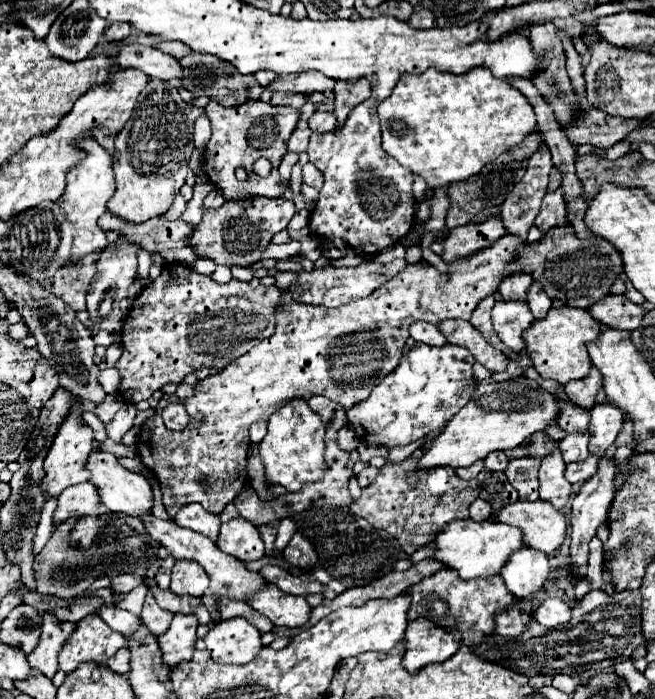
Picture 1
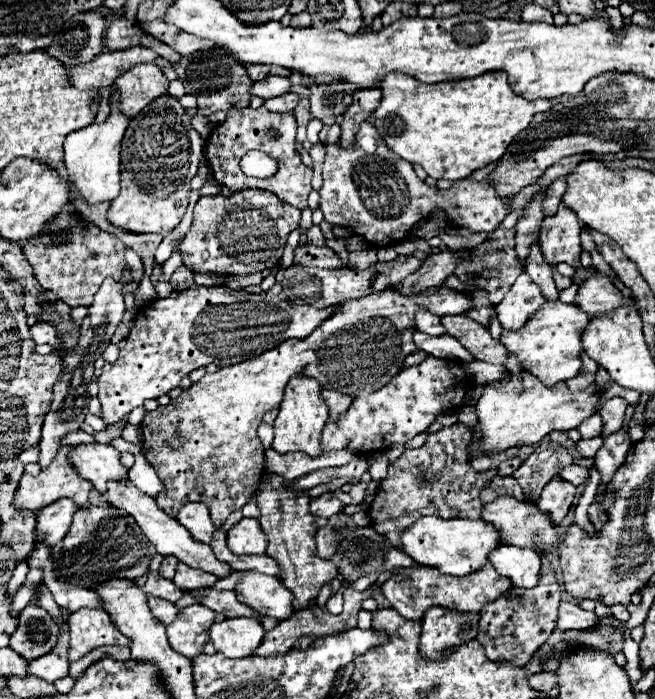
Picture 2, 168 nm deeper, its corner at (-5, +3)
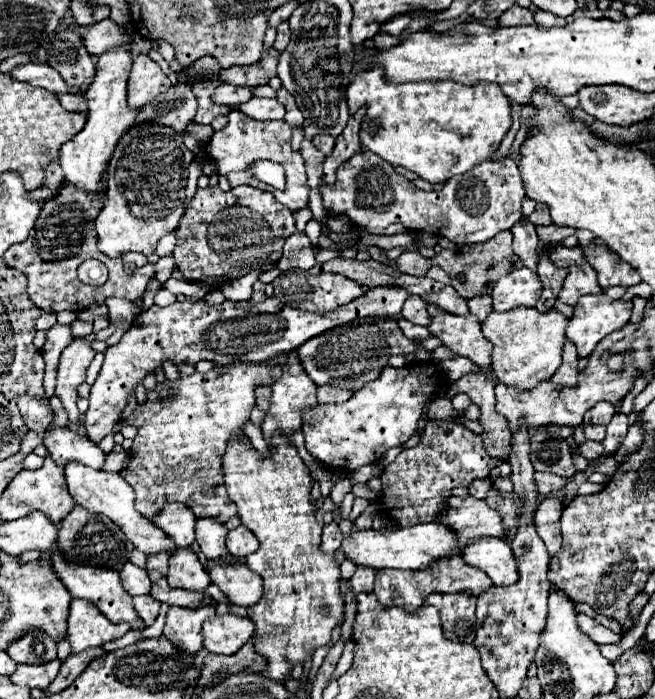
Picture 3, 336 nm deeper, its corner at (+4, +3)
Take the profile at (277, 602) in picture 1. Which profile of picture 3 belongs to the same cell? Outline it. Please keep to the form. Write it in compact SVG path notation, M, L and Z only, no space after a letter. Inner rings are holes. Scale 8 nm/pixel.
M209 562L209 576L211 582L217 584L231 604L249 608L257 604L263 596L263 580L259 574L251 572L245 562L239 564L211 564Z

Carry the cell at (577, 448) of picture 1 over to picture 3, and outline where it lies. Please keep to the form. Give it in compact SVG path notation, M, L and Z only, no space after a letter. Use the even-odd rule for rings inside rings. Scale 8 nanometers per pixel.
M585 440L583 444L579 444L579 454L585 456L587 460L599 458L603 454L603 444L601 442L593 442L593 440Z

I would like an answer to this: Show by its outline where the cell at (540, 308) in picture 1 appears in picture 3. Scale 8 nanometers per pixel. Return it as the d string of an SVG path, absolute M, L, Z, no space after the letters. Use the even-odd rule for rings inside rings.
M525 220L525 222L517 222L513 228L513 252L521 258L523 266L529 270L537 270L537 244L539 244L539 236L535 232L535 226Z

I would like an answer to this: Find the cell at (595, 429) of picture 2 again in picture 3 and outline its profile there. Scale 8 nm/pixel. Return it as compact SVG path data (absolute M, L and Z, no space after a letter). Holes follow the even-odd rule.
M585 424L585 426L583 426L583 432L585 432L585 438L587 438L587 440L597 440L597 442L601 442L603 436L605 436L605 426Z

